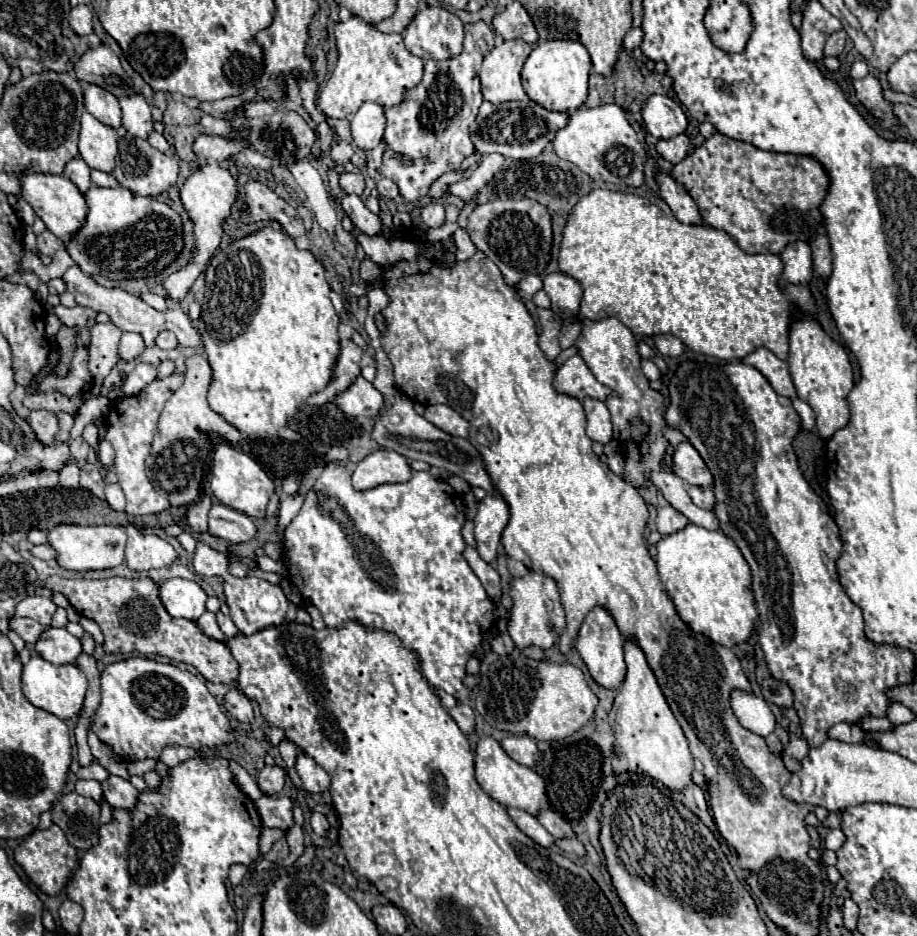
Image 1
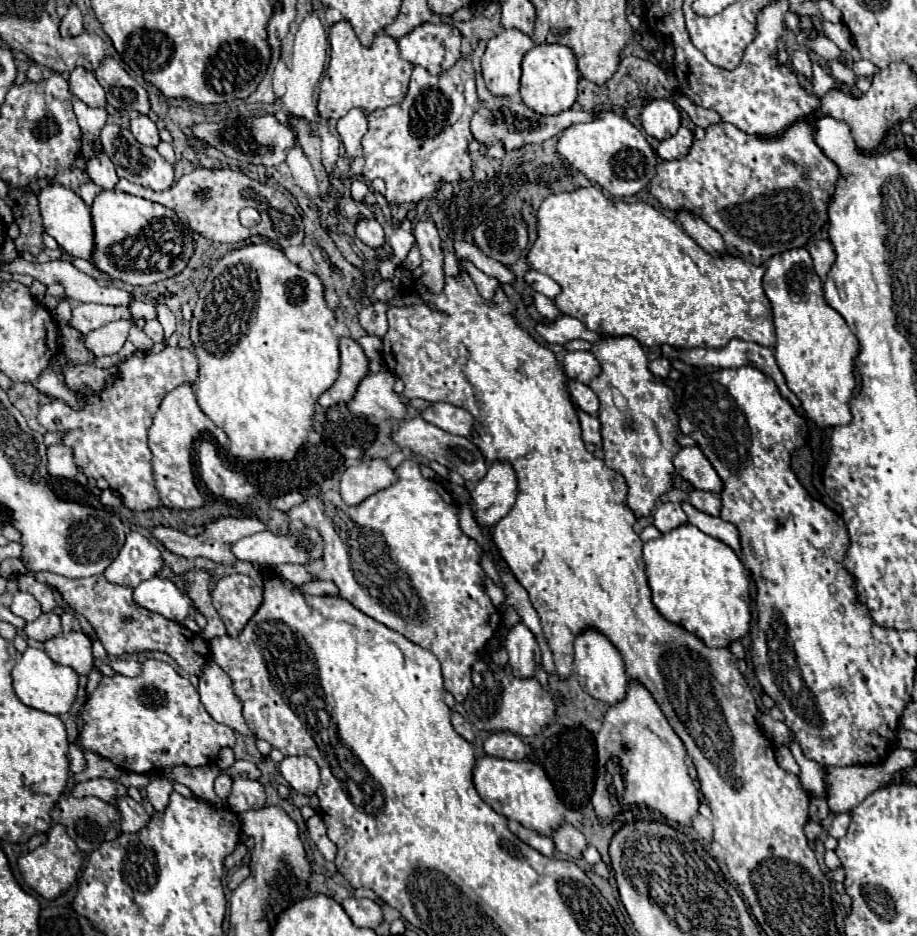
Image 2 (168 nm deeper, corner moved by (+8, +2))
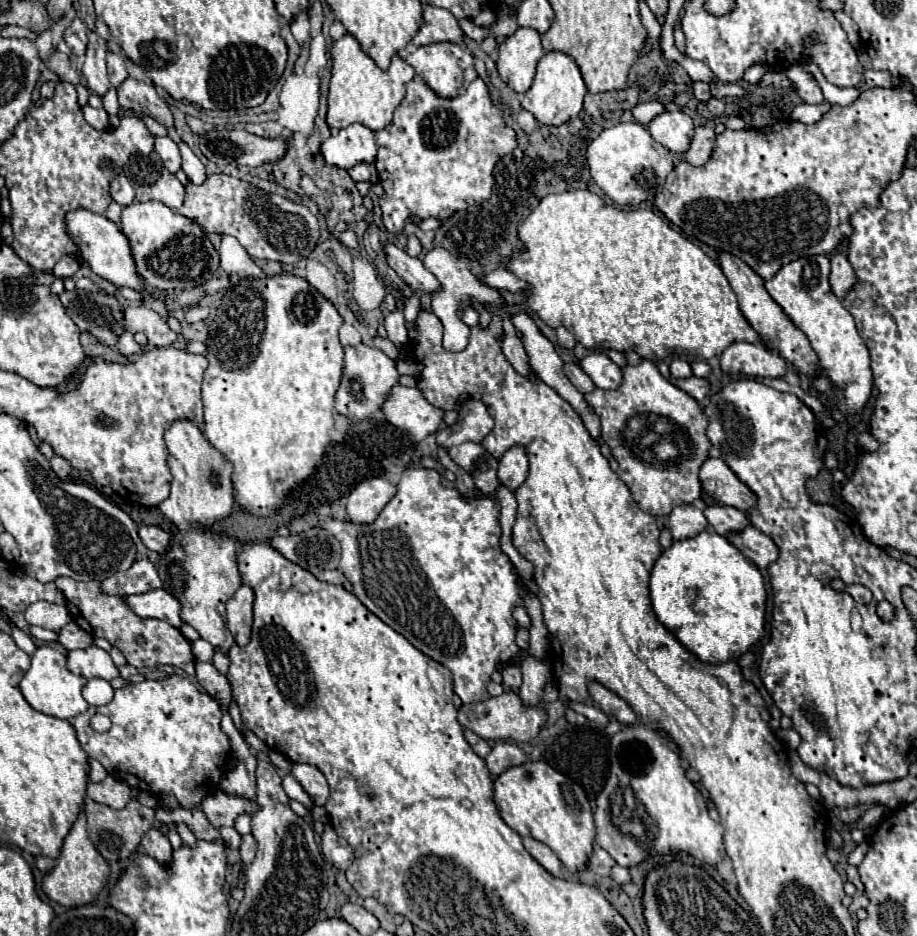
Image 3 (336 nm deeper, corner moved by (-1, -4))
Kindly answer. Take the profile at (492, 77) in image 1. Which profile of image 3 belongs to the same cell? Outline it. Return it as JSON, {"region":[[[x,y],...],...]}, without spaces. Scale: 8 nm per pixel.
{"region":[[[519,28],[499,46],[497,70],[501,80],[519,94],[527,92],[533,84],[535,66],[543,54],[541,34],[533,28]]]}

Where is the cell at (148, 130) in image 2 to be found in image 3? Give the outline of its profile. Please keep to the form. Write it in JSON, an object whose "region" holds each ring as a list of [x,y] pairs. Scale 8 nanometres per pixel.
{"region":[[[169,136],[155,138],[155,152],[161,156],[165,168],[171,174],[177,174],[181,170],[181,154],[179,154],[179,148],[177,148],[177,144]]]}

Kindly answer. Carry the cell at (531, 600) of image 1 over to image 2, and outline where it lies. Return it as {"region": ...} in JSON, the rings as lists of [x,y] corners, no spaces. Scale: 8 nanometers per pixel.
{"region":[[[516,622],[508,630],[506,650],[510,656],[510,666],[516,676],[534,676],[534,668],[540,662],[540,648],[536,636],[522,622]]]}

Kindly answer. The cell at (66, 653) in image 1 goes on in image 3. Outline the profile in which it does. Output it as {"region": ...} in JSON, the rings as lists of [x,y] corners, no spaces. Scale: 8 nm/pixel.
{"region":[[[89,646],[85,650],[71,650],[67,654],[67,668],[77,676],[85,676],[87,680],[101,678],[111,682],[119,676],[119,670],[113,664],[111,656],[97,646]]]}

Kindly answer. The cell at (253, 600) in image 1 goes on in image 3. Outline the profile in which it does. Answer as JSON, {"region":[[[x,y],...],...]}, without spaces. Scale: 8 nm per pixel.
{"region":[[[243,584],[227,602],[227,626],[239,646],[245,646],[251,638],[253,598],[253,590]]]}

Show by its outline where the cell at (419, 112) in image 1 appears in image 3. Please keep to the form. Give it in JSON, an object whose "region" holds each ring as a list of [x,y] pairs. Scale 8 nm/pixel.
{"region":[[[415,76],[409,86],[403,102],[393,112],[393,122],[385,130],[375,132],[377,138],[377,172],[379,182],[385,188],[385,194],[379,198],[383,212],[383,226],[391,234],[399,234],[405,228],[405,220],[413,214],[419,218],[449,218],[455,212],[467,210],[473,204],[481,204],[491,196],[493,188],[493,168],[495,164],[511,154],[517,146],[515,130],[505,122],[503,112],[493,104],[491,92],[481,78],[469,84],[463,96],[445,100],[439,98],[419,76]]]}

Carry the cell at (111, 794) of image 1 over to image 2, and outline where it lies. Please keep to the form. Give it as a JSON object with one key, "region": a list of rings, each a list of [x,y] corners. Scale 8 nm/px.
{"region":[[[128,794],[116,800],[116,808],[120,812],[120,830],[122,832],[138,832],[150,818],[146,814],[146,810],[142,808],[142,804],[138,804]]]}

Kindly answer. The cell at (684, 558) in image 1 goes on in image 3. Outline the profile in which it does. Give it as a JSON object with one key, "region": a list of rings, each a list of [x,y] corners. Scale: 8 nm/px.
{"region":[[[711,530],[673,542],[655,562],[649,588],[659,622],[701,662],[739,660],[763,636],[767,600],[763,576],[741,550]]]}

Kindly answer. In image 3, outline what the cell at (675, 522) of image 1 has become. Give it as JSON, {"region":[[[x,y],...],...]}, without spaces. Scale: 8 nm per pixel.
{"region":[[[691,504],[675,506],[669,514],[669,530],[673,534],[673,540],[685,540],[693,538],[699,532],[707,530],[707,518],[703,512]]]}

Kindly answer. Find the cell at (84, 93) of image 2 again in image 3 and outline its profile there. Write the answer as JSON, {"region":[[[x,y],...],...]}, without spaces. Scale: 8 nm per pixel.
{"region":[[[89,30],[87,36],[89,36],[89,44],[87,44],[87,54],[85,54],[81,72],[87,78],[89,92],[103,96],[111,88],[109,76],[107,76],[107,66],[105,66],[107,42],[95,30]]]}

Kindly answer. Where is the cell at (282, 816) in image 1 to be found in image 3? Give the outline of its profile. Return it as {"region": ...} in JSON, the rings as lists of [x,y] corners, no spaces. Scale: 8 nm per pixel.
{"region":[[[287,774],[287,776],[283,776],[283,788],[285,788],[285,792],[287,792],[287,796],[291,798],[291,800],[297,800],[297,802],[301,802],[305,808],[313,808],[313,802],[311,802],[311,798],[305,794],[305,790],[301,788],[301,784],[291,776],[291,774]]]}

